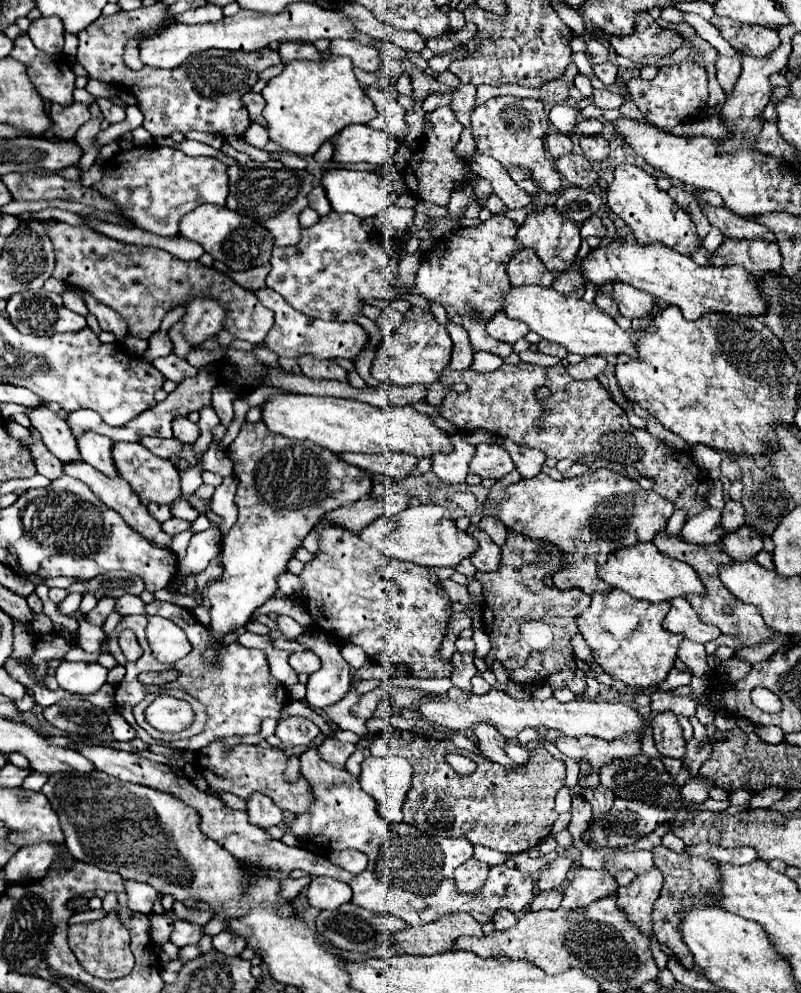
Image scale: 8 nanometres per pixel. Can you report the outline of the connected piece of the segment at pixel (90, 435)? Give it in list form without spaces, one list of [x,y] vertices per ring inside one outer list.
[[[86,432],[78,438],[78,450],[80,450],[82,460],[94,466],[104,476],[118,478],[120,474],[116,472],[116,464],[112,460],[112,446],[114,446],[112,440],[96,432]]]

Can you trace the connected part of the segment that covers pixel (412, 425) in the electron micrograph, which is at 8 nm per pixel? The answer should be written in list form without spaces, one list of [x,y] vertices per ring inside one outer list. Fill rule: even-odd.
[[[274,394],[262,404],[262,422],[274,434],[312,440],[314,444],[332,452],[408,452],[416,458],[432,456],[436,452],[450,452],[450,438],[434,422],[410,406],[382,410],[358,400],[310,396],[310,394]]]

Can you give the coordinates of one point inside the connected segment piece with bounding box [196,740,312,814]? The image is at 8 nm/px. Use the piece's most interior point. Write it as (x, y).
(242, 769)

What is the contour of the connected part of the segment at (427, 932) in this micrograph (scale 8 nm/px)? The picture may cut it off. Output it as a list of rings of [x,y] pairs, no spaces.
[[[456,912],[442,916],[432,924],[410,926],[396,932],[394,944],[406,954],[440,954],[452,950],[458,936],[484,936],[484,932],[472,916]]]

